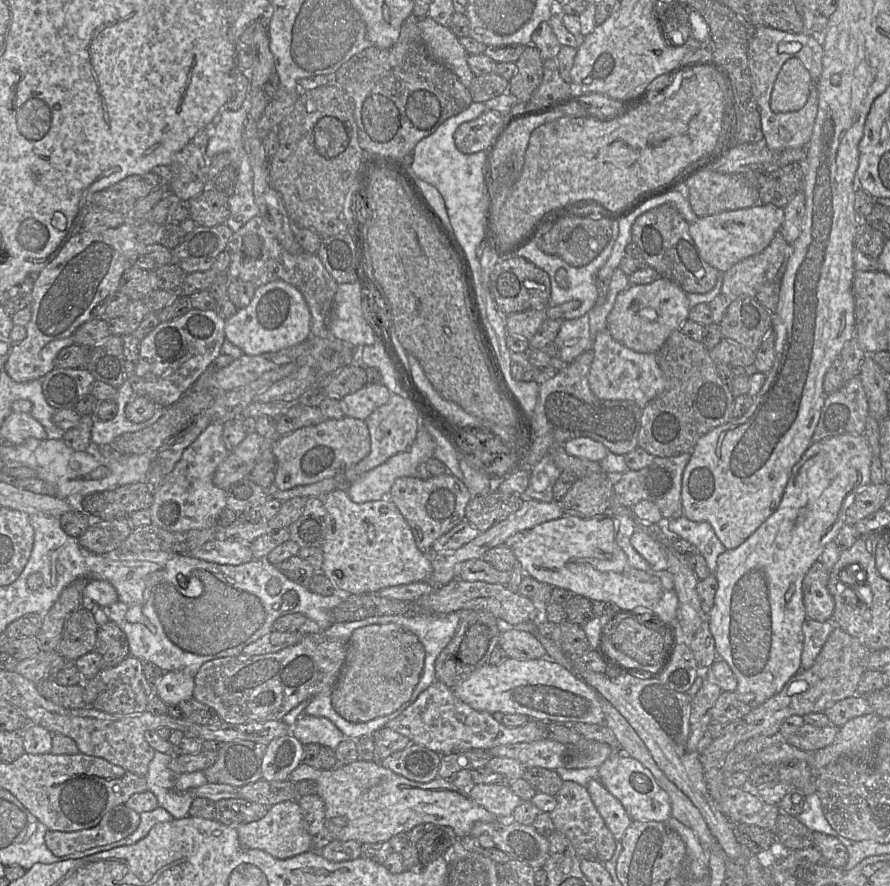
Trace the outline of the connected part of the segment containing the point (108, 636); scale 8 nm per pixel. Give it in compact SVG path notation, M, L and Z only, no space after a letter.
M110 620L98 627L95 651L102 657L102 669L114 667L130 655L125 633Z

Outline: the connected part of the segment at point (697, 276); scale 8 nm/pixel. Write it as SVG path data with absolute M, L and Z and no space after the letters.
M664 204L647 211L636 219L632 225L632 241L640 247L641 255L647 265L655 269L661 277L676 283L686 293L705 294L714 288L719 271L701 257L689 233L689 225L674 205Z

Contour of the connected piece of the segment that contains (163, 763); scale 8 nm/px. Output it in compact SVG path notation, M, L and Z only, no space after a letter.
M155 751L145 780L148 790L157 797L158 806L167 810L174 819L182 819L189 816L195 797L190 791L179 791L173 785L173 779L179 777L169 768L173 759L174 755L172 753Z

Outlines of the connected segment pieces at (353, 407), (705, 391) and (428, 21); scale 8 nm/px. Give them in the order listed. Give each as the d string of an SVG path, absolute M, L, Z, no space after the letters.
M366 384L342 399L345 415L365 421L376 408L386 404L391 395L383 384Z
M681 329L673 331L655 354L657 363L666 377L667 389L643 408L637 444L655 457L678 456L691 452L703 435L732 418L735 397L719 377L707 348L701 341L695 341L685 335Z
M428 16L419 20L419 27L431 56L451 69L462 84L469 88L475 75L467 62L469 54L459 38L449 27L435 22Z

